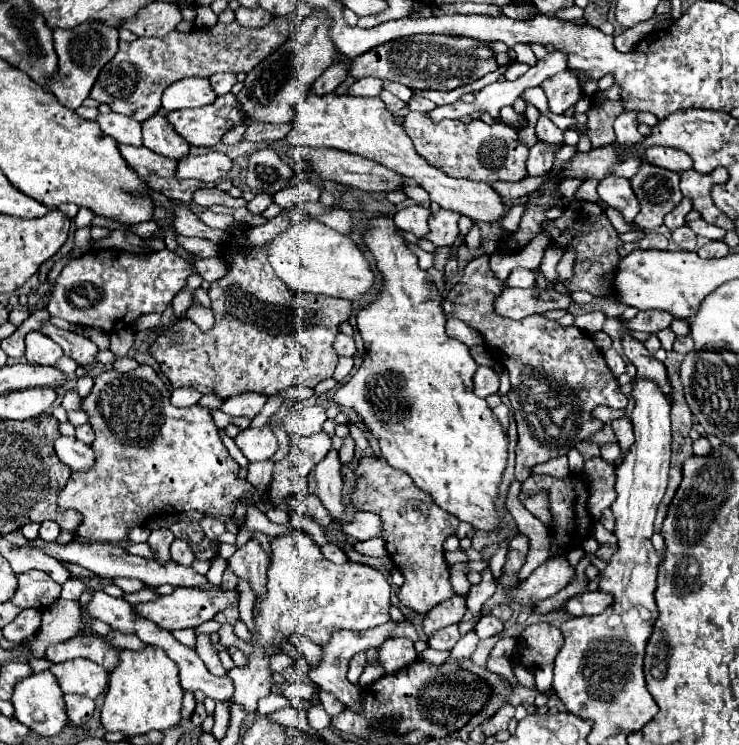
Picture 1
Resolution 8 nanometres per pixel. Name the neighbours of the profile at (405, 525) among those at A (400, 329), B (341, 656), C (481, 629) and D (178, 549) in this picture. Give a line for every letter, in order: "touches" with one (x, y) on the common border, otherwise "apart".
A: touches (421, 489)
B: apart
C: apart
D: apart

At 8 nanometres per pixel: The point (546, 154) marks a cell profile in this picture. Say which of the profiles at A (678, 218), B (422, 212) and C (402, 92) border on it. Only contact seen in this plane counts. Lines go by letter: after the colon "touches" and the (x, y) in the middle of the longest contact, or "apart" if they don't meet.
A: apart
B: apart
C: apart

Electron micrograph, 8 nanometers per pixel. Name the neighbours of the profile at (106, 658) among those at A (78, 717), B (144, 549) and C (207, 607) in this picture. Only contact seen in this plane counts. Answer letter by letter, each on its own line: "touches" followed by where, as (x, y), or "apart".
A: apart
B: apart
C: apart

